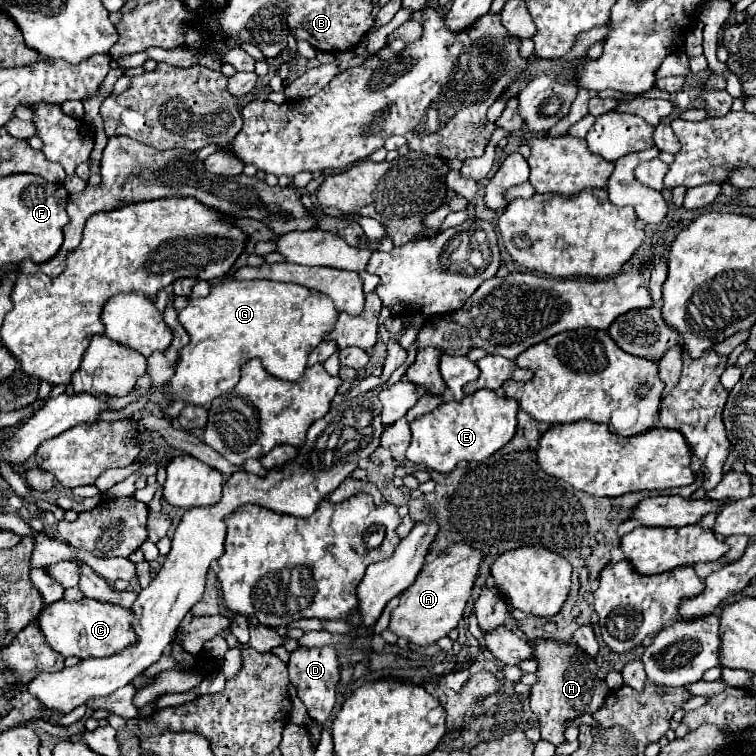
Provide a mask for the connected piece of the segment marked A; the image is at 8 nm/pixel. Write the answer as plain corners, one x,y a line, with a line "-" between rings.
453,544
437,558
427,562
417,574
417,580
401,594
401,602
391,614
389,628
399,638
409,638
417,646
429,646
447,636
463,618
463,610
471,598
471,590
479,576
479,564
483,558
485,556
469,544

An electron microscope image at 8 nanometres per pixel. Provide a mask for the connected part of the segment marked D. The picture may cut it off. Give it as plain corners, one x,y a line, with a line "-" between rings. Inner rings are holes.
323,646
323,648
297,648
291,652
289,658
289,680
297,688
299,700
305,704
307,714
311,720
325,724
331,718
331,710
335,706
335,688
339,682
339,662
333,646

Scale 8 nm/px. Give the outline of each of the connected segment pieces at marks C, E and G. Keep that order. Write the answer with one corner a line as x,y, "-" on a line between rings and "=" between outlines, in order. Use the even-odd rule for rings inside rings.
83,598
79,602
67,602
59,600
55,604
47,604
39,616
35,618
35,624
39,626
45,642
61,656
77,656
77,658
101,658
111,656
115,652
125,650
135,642
135,634
131,630
131,610
=
479,390
461,402
445,402
409,424
413,438
405,456
413,464
423,464
437,472
451,472
461,460
483,462
513,438
517,430
517,408
519,404
513,398
497,396
493,390
=
267,280
217,282
211,286
209,296
189,300
179,312
179,322
191,342
181,350
175,376
167,386
167,398
209,406
239,382
239,370
251,358
260,358
271,375
295,382
303,376
313,348
335,326
337,316
339,310
333,300
299,284

